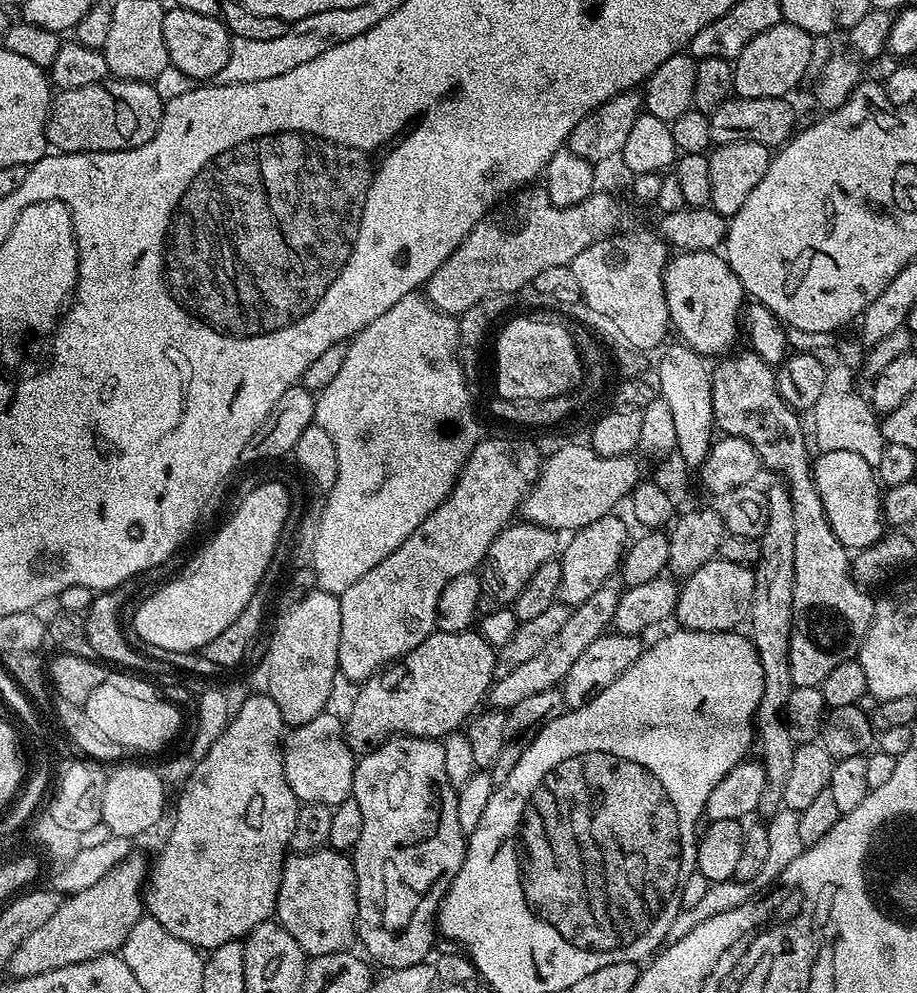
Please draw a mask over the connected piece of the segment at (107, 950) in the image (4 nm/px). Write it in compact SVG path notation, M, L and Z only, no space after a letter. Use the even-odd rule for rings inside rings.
M129 854L93 884L73 891L72 897L61 899L58 910L43 926L38 926L8 960L7 971L13 977L37 976L62 966L93 960L95 956L119 953L126 934L145 915L144 889L150 875L149 861Z

